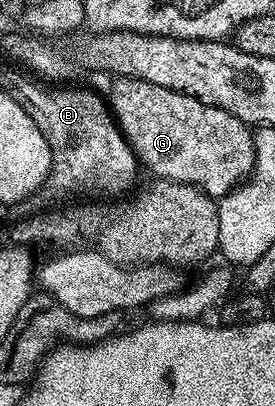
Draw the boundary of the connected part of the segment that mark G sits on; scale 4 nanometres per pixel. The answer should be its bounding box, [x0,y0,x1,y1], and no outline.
[106,77,256,201]

